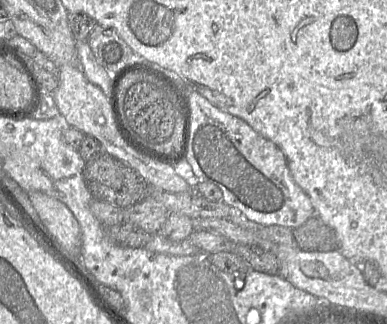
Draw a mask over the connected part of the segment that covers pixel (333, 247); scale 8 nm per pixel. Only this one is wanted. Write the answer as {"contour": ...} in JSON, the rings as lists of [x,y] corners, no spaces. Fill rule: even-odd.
{"contour":[[[316,215],[292,229],[296,244],[302,250],[314,252],[338,251],[335,231]]]}

